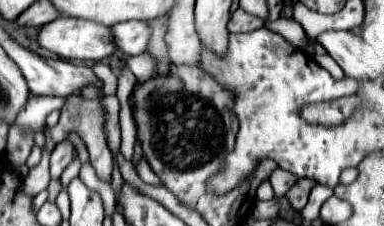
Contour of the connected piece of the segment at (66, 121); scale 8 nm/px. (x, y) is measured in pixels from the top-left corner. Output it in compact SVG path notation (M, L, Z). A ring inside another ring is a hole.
M76 90L72 96L66 98L66 104L60 112L60 120L54 127L44 130L44 133L50 134L55 144L66 139L67 135L71 132L76 132L82 142L88 148L90 154L90 162L98 174L98 178L102 178L104 182L110 182L110 174L112 174L112 152L108 148L108 140L106 140L106 130L104 130L104 108L102 108L102 94L88 100L82 96L82 90Z

